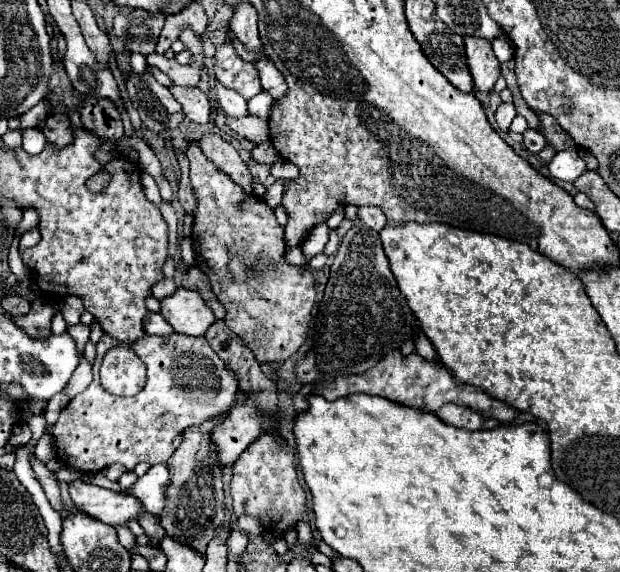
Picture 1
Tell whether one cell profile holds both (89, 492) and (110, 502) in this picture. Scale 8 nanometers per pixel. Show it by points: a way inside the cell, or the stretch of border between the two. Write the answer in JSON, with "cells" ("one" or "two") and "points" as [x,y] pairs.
{"cells":"one","points":[[102,495]]}

